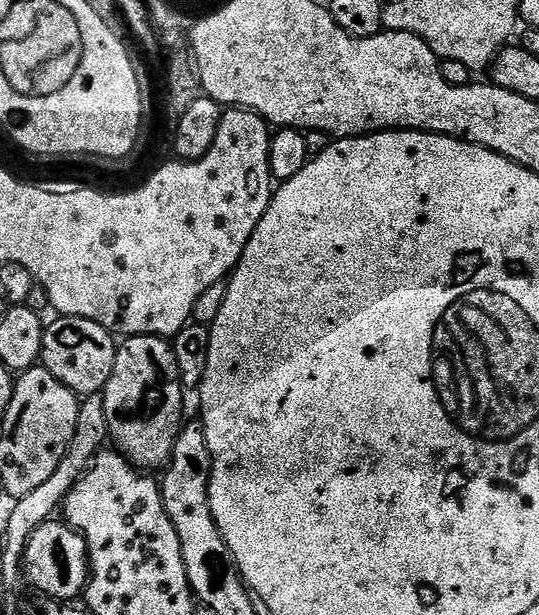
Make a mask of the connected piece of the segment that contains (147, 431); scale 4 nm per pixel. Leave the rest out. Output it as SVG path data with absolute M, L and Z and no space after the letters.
M132 336L117 345L112 378L108 378L102 401L113 447L139 470L161 469L170 459L174 440L182 431L180 370L176 370L173 343L160 336Z

